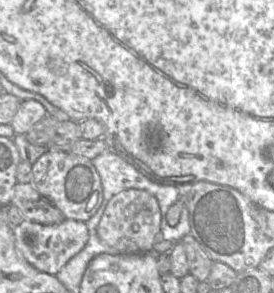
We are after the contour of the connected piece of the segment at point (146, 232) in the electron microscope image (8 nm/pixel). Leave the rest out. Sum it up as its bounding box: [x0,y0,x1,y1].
[97,189,161,254]

